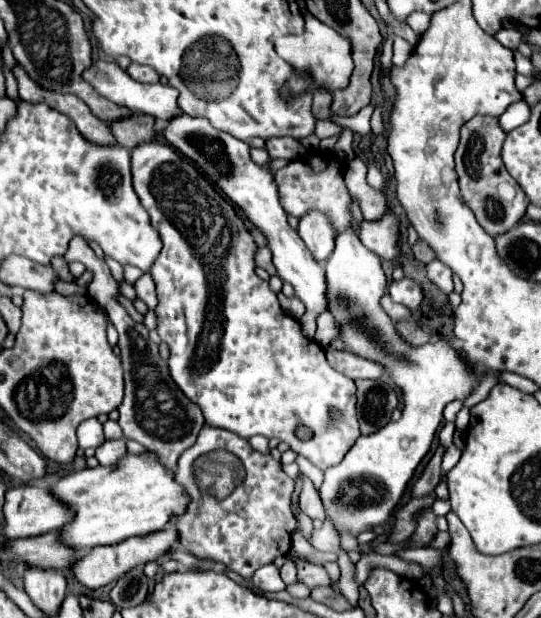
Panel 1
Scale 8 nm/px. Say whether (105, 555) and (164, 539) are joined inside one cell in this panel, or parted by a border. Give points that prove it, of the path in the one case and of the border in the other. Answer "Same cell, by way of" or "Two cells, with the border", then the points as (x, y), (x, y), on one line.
Same cell, by way of (115, 570)

